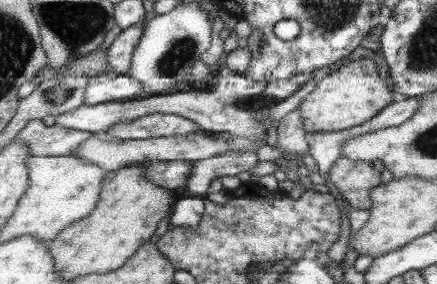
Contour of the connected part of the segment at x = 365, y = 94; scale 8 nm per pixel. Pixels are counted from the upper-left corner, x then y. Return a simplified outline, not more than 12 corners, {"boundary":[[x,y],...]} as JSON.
{"boundary":[[370,58],[322,75],[306,132],[359,126],[391,104]]}

